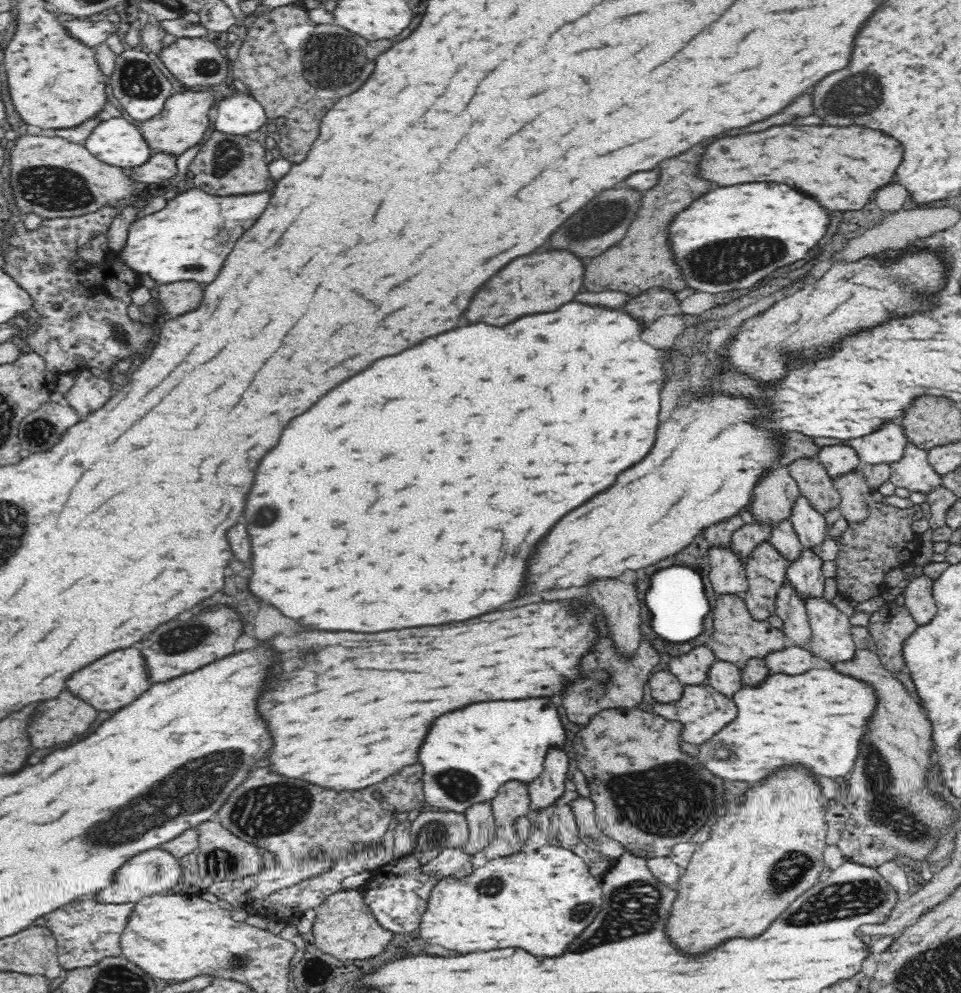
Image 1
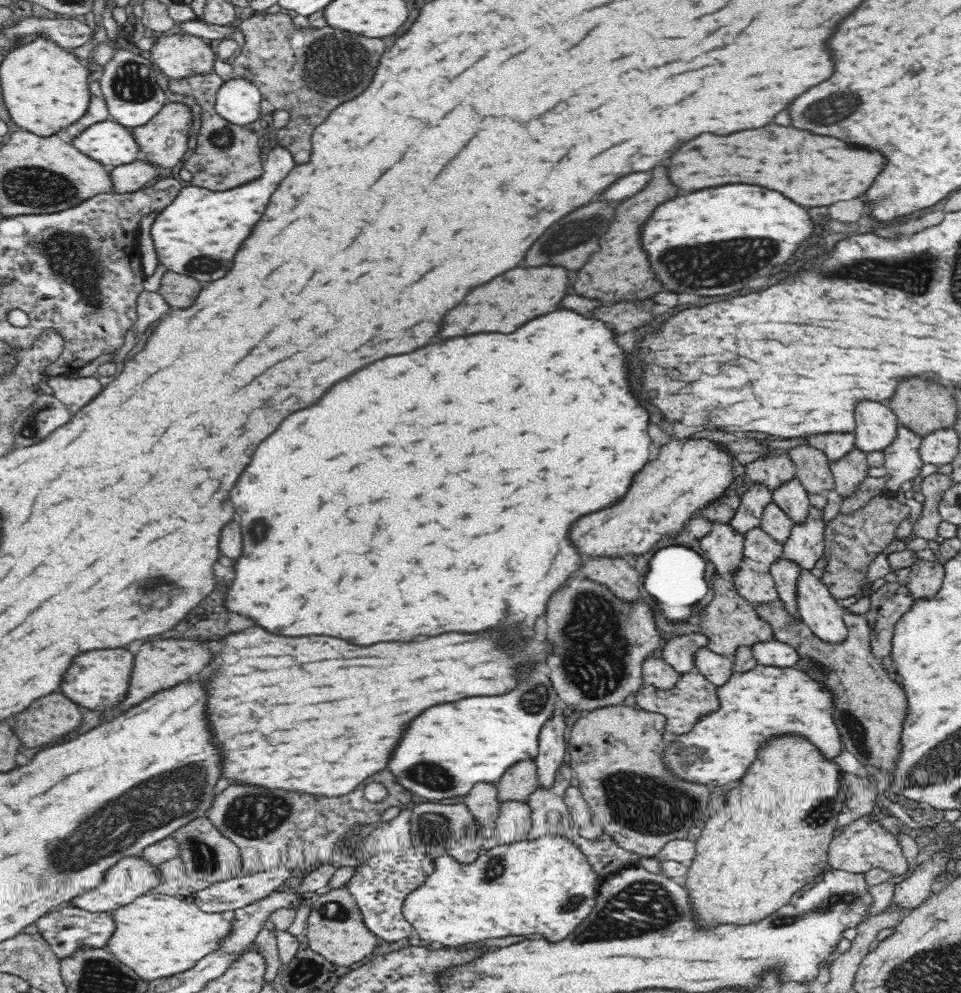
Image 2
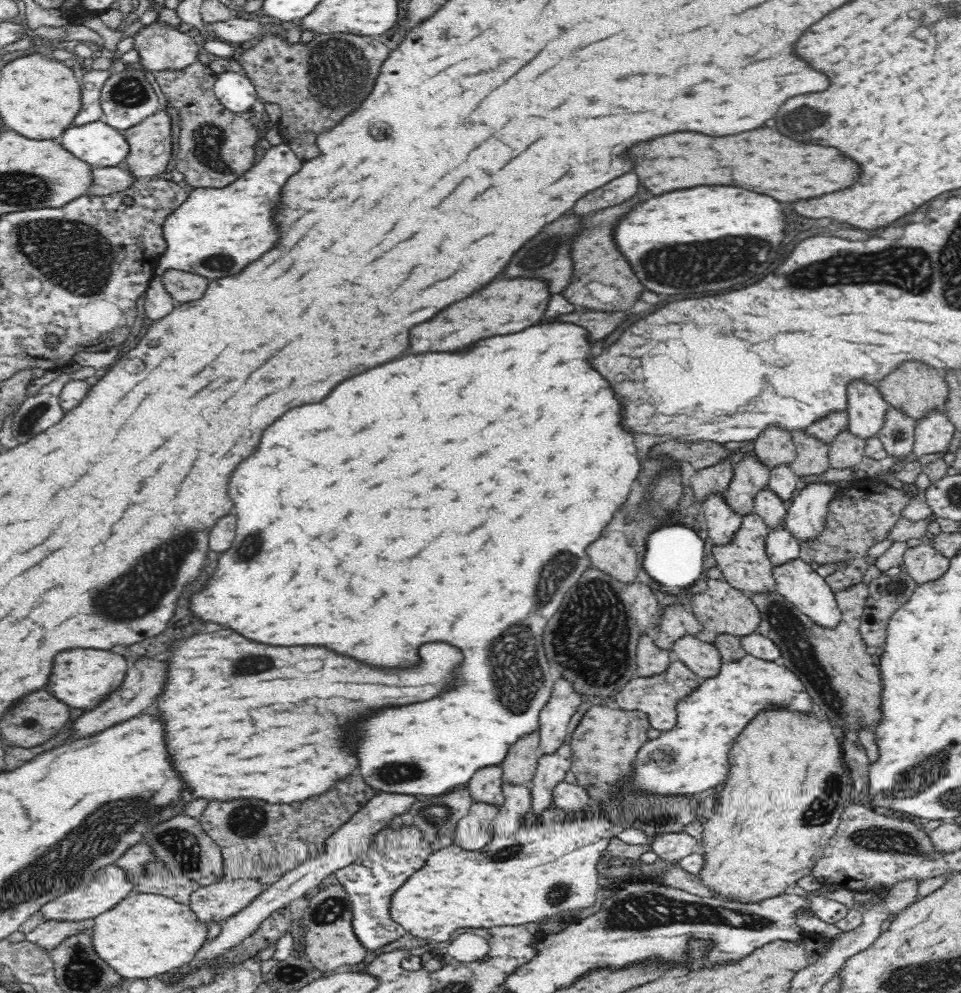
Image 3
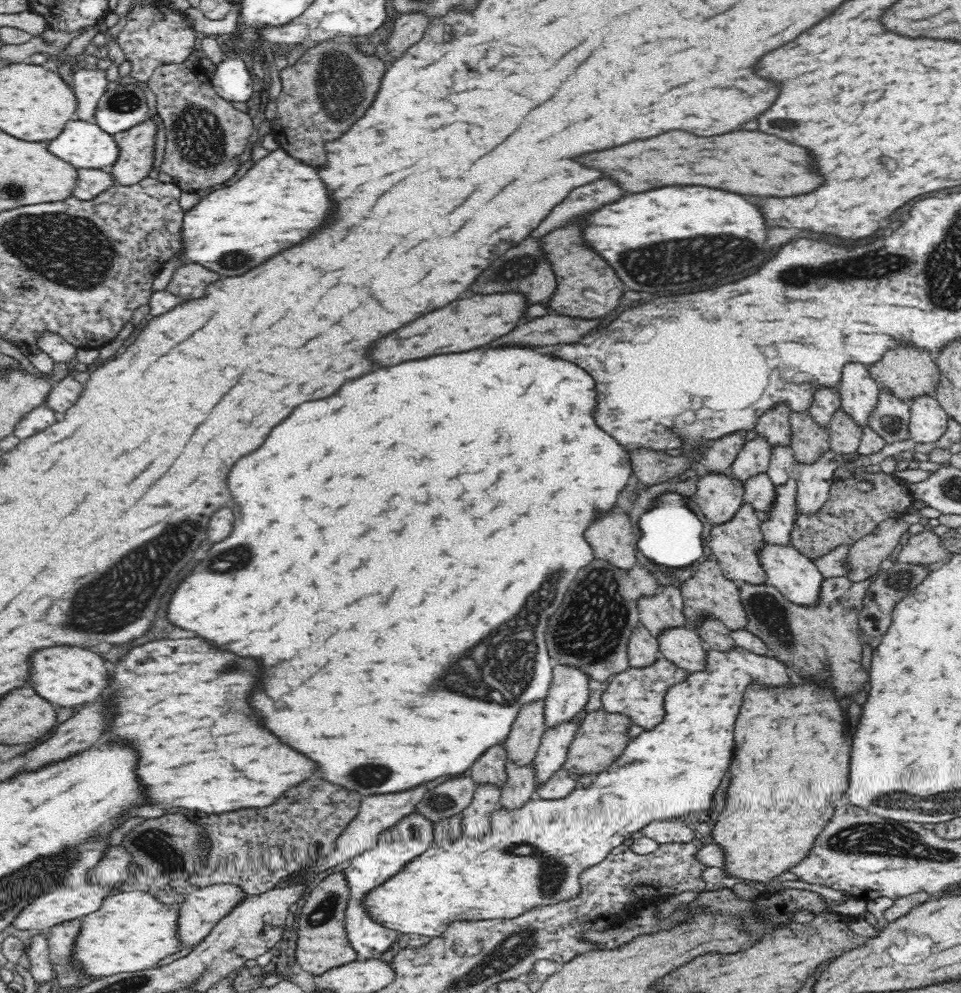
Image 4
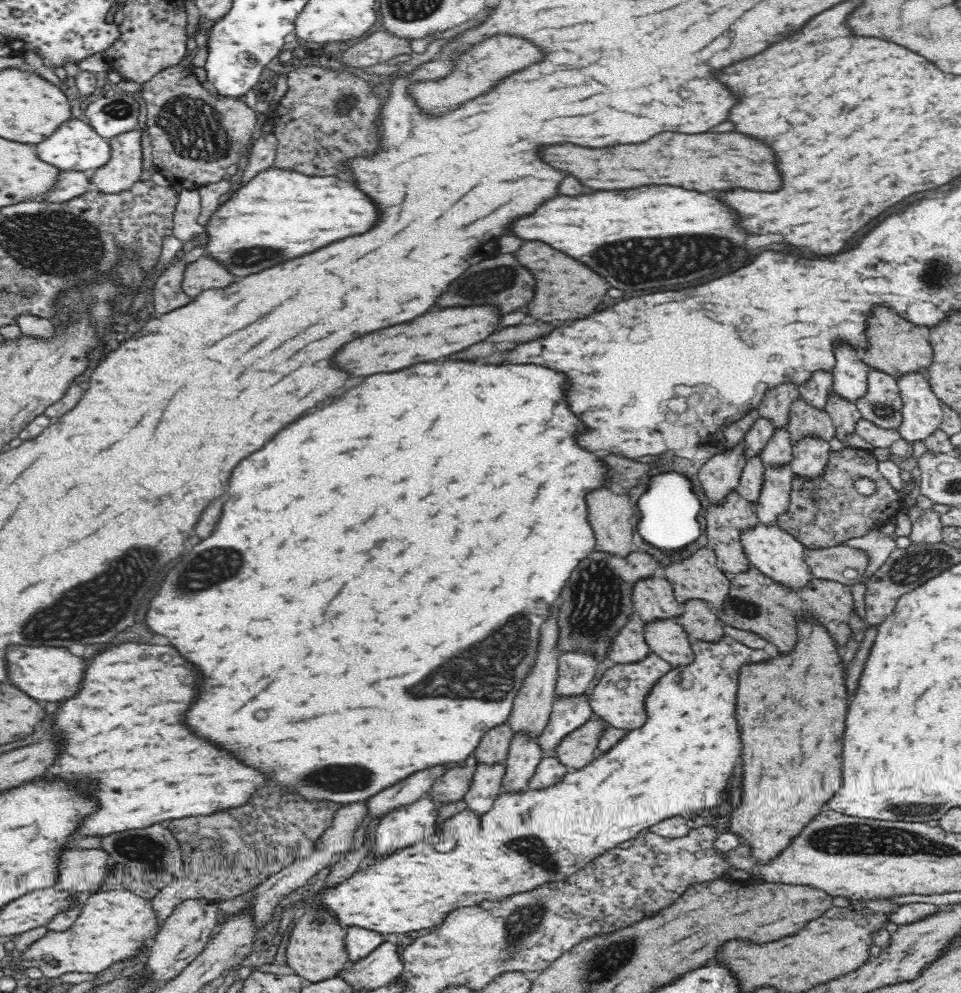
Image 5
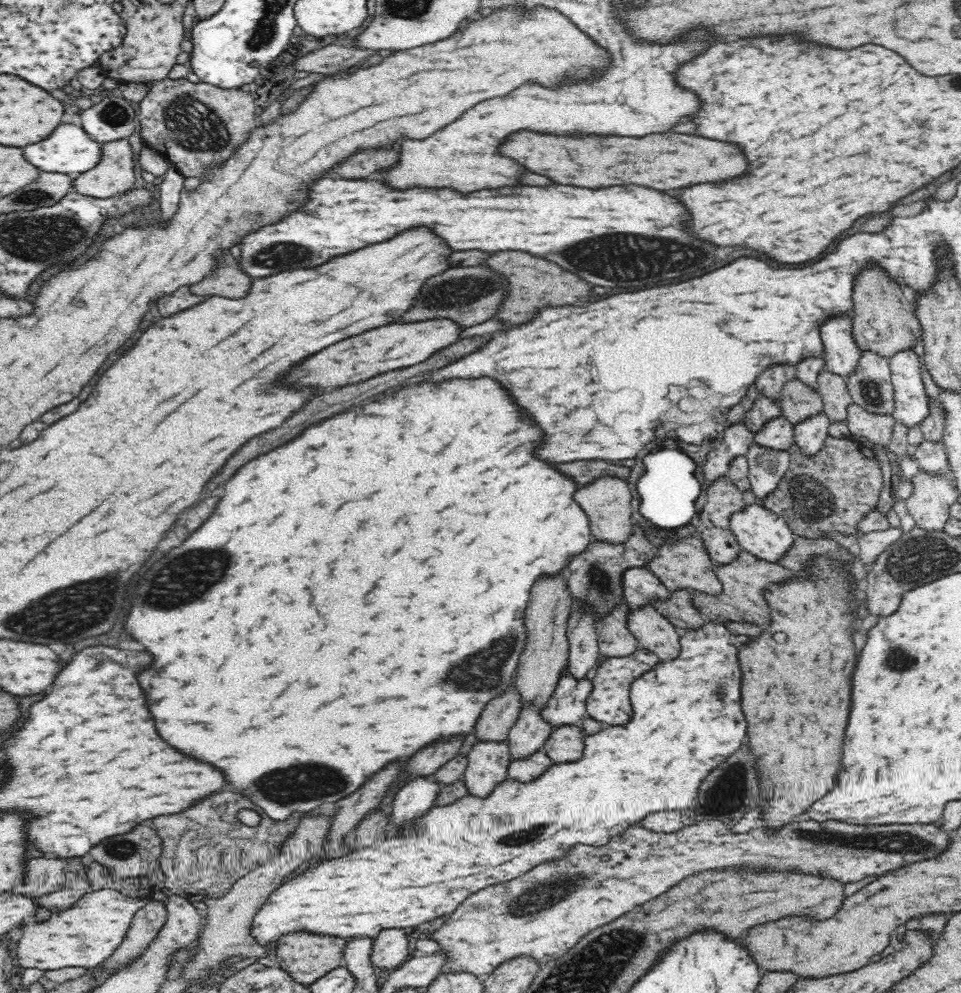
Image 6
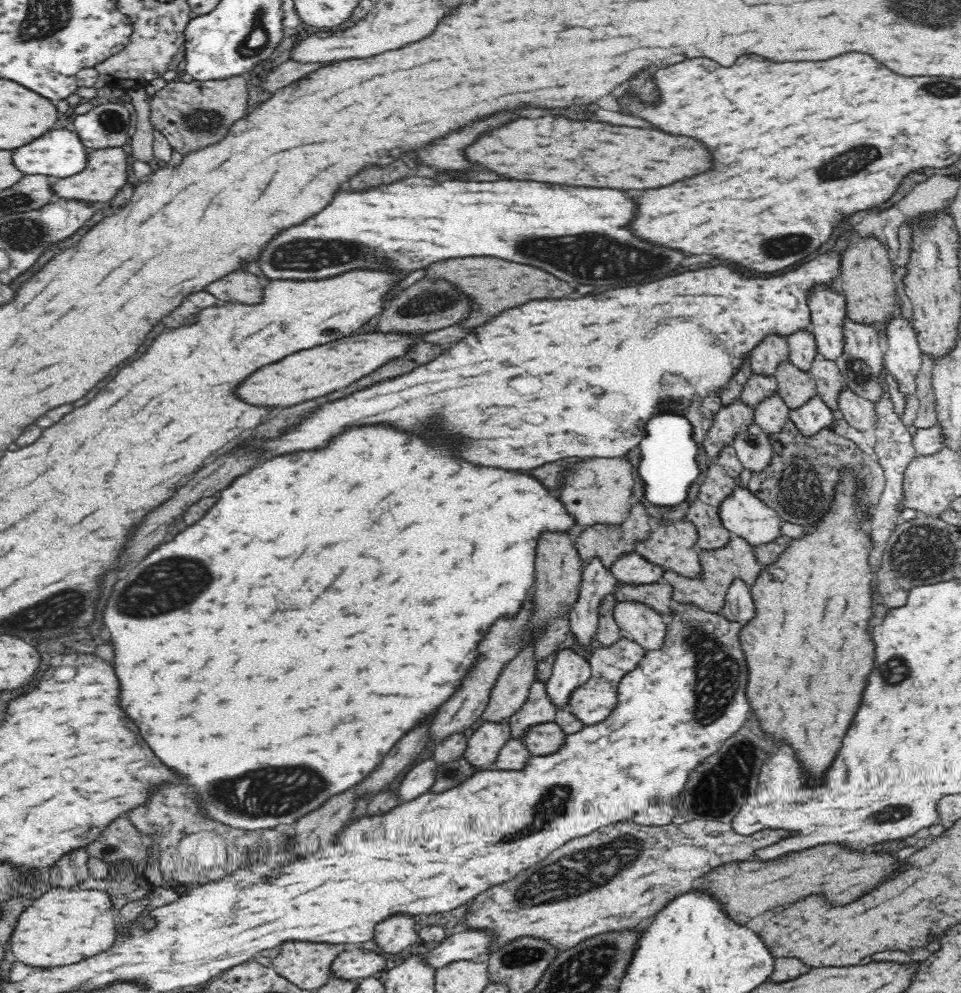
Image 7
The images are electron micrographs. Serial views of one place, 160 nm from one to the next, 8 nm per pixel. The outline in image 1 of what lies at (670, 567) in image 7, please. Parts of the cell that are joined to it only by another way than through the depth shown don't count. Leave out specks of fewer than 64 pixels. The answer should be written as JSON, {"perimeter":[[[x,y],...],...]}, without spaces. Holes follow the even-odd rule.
{"perimeter":[[[722,594],[717,598],[713,610],[713,627],[714,632],[704,645],[712,650],[718,660],[730,662],[741,669],[753,659],[766,659],[770,653],[777,653],[789,645],[782,629],[774,627],[769,620],[758,622],[750,614],[743,596]]]}

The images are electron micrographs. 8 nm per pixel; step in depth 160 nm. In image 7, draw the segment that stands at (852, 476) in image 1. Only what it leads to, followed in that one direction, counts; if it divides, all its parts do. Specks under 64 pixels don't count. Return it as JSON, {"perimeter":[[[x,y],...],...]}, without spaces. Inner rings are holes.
{"perimeter":[[[816,356],[812,362],[810,374],[813,375],[817,385],[818,395],[830,411],[839,410],[839,399],[841,393],[847,390],[847,383],[844,375],[840,372],[835,361],[826,360]]]}

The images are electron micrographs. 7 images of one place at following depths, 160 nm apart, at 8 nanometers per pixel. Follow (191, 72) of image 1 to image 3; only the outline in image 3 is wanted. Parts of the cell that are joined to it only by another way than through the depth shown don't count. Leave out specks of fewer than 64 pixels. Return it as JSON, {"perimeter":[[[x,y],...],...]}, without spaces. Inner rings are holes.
{"perimeter":[[[163,22],[143,26],[135,35],[134,50],[140,56],[139,63],[150,72],[184,70],[200,58],[193,38]]]}

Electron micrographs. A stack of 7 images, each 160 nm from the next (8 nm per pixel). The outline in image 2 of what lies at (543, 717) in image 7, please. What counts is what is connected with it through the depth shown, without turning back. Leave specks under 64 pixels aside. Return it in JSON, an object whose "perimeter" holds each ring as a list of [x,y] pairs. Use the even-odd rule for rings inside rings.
{"perimeter":[[[504,802],[500,804],[495,822],[494,838],[481,841],[480,852],[495,845],[514,844],[528,838],[532,826],[531,810],[526,802]]]}

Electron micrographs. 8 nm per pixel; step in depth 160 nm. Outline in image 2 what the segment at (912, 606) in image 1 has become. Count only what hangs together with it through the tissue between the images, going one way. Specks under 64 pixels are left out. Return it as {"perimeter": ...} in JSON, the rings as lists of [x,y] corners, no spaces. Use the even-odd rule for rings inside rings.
{"perimeter":[[[916,560],[911,567],[905,587],[914,602],[934,598],[943,583],[943,561]]]}

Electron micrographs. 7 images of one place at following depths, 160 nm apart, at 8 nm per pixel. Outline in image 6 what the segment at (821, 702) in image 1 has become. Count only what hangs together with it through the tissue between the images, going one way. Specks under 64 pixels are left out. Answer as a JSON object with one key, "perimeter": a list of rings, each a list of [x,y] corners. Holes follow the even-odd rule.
{"perimeter":[[[707,621],[700,630],[686,630],[680,636],[680,644],[682,652],[678,659],[661,662],[649,673],[643,674],[637,681],[634,681],[630,690],[630,702],[634,709],[634,718],[626,726],[605,726],[594,734],[586,736],[586,748],[584,748],[584,756],[578,762],[566,762],[564,764],[555,763],[552,768],[548,768],[544,774],[538,776],[534,782],[518,782],[516,780],[506,780],[494,788],[494,792],[488,798],[477,798],[470,794],[466,798],[456,800],[450,806],[434,806],[426,817],[407,825],[404,834],[400,838],[386,838],[382,842],[378,842],[378,846],[372,846],[370,850],[362,850],[362,852],[354,852],[348,854],[336,862],[328,862],[328,864],[320,864],[318,868],[300,874],[296,880],[292,880],[288,886],[276,890],[270,896],[266,906],[258,910],[256,918],[254,918],[254,927],[252,935],[257,942],[264,946],[270,946],[273,942],[278,941],[280,934],[292,932],[292,930],[314,930],[314,932],[322,932],[322,934],[330,934],[336,937],[350,938],[370,937],[376,938],[383,931],[405,928],[416,928],[424,922],[432,922],[436,918],[444,917],[454,912],[454,909],[462,902],[465,902],[470,896],[480,893],[482,890],[494,885],[502,885],[512,880],[524,876],[533,868],[546,863],[558,863],[562,858],[568,857],[578,845],[600,847],[608,844],[614,837],[620,837],[630,826],[638,825],[641,820],[649,817],[654,812],[664,812],[664,810],[685,810],[694,812],[700,800],[700,790],[702,782],[706,777],[710,776],[726,758],[730,758],[740,746],[742,740],[746,738],[746,722],[740,710],[740,674],[741,670],[738,663],[738,652],[744,644],[750,644],[752,637],[734,636],[724,624],[716,624]]]}

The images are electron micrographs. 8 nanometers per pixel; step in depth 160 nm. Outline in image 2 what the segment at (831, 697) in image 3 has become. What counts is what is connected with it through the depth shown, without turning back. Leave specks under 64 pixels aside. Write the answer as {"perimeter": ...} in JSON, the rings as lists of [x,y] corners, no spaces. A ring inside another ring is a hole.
{"perimeter":[[[779,600],[769,605],[758,605],[755,611],[770,625],[776,640],[794,645],[794,649],[798,650],[801,662],[796,669],[805,670],[815,679],[822,680],[822,683],[828,683],[838,696],[842,694],[842,714],[838,714],[838,726],[842,726],[846,750],[854,754],[854,758],[858,758],[863,766],[876,768],[878,772],[884,770],[884,774],[890,776],[890,782],[894,781],[904,750],[902,734],[909,717],[908,695],[890,680],[880,660],[873,655],[870,627],[864,615],[846,612],[844,618],[849,632],[846,642],[827,645],[815,637],[800,618],[788,616]]]}

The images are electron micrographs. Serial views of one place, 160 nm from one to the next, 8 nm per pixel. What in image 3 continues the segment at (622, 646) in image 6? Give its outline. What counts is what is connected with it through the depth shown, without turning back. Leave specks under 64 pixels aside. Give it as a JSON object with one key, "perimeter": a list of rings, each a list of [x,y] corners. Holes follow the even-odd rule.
{"perimeter":[[[646,634],[638,642],[637,674],[640,677],[658,676],[664,674],[671,666],[673,655],[665,650],[659,650],[654,644],[651,634]]]}

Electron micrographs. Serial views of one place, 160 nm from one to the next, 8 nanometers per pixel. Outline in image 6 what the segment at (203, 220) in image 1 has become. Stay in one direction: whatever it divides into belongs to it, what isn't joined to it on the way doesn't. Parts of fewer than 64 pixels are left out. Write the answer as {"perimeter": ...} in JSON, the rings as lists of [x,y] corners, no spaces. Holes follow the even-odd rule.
{"perimeter":[[[318,178],[314,180],[310,186],[308,186],[308,194],[306,194],[306,202],[296,208],[294,212],[282,216],[280,222],[274,222],[274,224],[266,224],[266,226],[260,226],[258,230],[252,230],[248,232],[242,242],[240,242],[240,270],[248,276],[254,276],[254,278],[260,278],[260,276],[268,276],[268,274],[276,274],[276,272],[282,272],[282,270],[292,270],[292,268],[308,268],[308,266],[318,266],[322,262],[326,262],[330,256],[334,254],[344,254],[344,252],[350,252],[350,250],[356,250],[356,248],[362,248],[370,242],[380,242],[380,240],[386,240],[390,236],[394,236],[398,230],[404,230],[404,228],[410,228],[410,226],[420,226],[420,224],[426,224],[426,226],[434,226],[448,242],[450,246],[454,246],[456,250],[474,250],[474,248],[480,248],[480,250],[526,250],[526,252],[532,252],[532,254],[538,254],[538,256],[546,256],[554,262],[558,262],[560,266],[568,268],[568,270],[574,270],[576,274],[580,274],[582,278],[590,280],[592,284],[596,286],[604,286],[604,288],[628,288],[630,292],[636,292],[636,290],[648,290],[648,288],[656,288],[656,286],[668,286],[672,284],[674,280],[676,282],[684,282],[684,280],[690,280],[690,278],[696,278],[696,276],[704,276],[712,270],[716,270],[716,264],[720,262],[720,256],[718,256],[718,248],[714,242],[708,242],[708,240],[702,240],[698,236],[694,236],[690,232],[690,222],[692,222],[692,212],[686,208],[686,204],[682,204],[680,198],[672,196],[672,194],[666,194],[666,192],[660,192],[660,190],[654,190],[654,188],[646,188],[646,186],[612,186],[612,188],[604,188],[604,190],[584,190],[584,188],[574,188],[574,186],[556,186],[556,188],[534,188],[534,186],[528,186],[528,188],[522,188],[522,190],[492,190],[492,192],[480,192],[480,194],[470,194],[470,198],[466,196],[460,196],[456,192],[450,192],[450,190],[408,190],[408,192],[402,192],[402,194],[394,194],[392,190],[384,188],[382,184],[374,182],[374,180],[346,180],[346,178]],[[626,240],[638,240],[638,252],[630,248],[630,244]]]}

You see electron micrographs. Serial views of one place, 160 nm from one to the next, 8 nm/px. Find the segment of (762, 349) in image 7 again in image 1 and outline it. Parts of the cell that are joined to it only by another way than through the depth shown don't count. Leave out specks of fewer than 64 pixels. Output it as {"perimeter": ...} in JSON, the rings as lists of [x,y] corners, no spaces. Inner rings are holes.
{"perimeter":[[[781,465],[758,482],[754,496],[755,500],[750,506],[752,515],[747,515],[747,519],[776,528],[784,521],[791,521],[792,510],[801,492],[786,465]]]}

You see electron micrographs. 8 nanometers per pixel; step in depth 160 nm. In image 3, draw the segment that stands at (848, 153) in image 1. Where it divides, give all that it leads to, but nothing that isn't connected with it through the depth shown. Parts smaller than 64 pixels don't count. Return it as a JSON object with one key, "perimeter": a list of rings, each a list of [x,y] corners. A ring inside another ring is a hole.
{"perimeter":[[[758,128],[724,138],[712,138],[698,132],[670,134],[658,138],[650,146],[634,150],[634,154],[642,156],[636,172],[652,194],[726,184],[758,190],[780,202],[796,202],[852,188],[862,176],[862,166],[844,156],[838,148],[792,140],[774,128]]]}

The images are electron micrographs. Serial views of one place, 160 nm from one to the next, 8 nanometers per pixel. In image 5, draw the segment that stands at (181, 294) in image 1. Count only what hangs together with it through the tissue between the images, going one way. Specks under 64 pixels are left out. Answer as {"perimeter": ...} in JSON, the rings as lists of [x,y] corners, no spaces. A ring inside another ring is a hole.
{"perimeter":[[[210,258],[187,262],[181,269],[181,287],[186,296],[198,296],[208,288],[222,288],[234,280],[232,274]]]}

